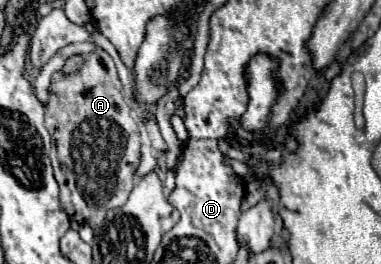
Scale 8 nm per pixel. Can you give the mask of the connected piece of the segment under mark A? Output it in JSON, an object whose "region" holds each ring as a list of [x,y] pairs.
{"region":[[[104,49],[92,51],[76,73],[56,71],[52,75],[44,125],[52,135],[50,159],[54,177],[60,187],[60,207],[68,213],[70,221],[90,227],[102,225],[106,213],[114,207],[124,205],[124,201],[128,199],[136,183],[134,173],[140,163],[140,127],[132,107],[128,107],[122,97],[122,83],[118,79],[114,59]]]}

